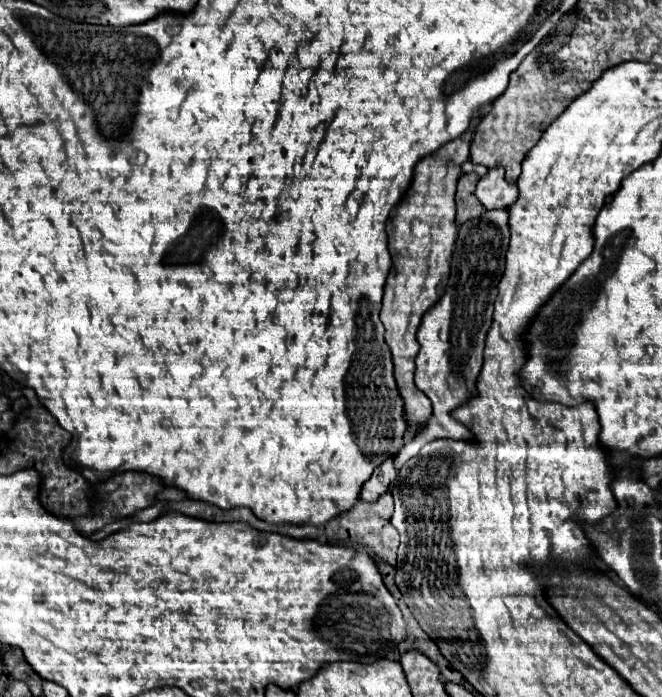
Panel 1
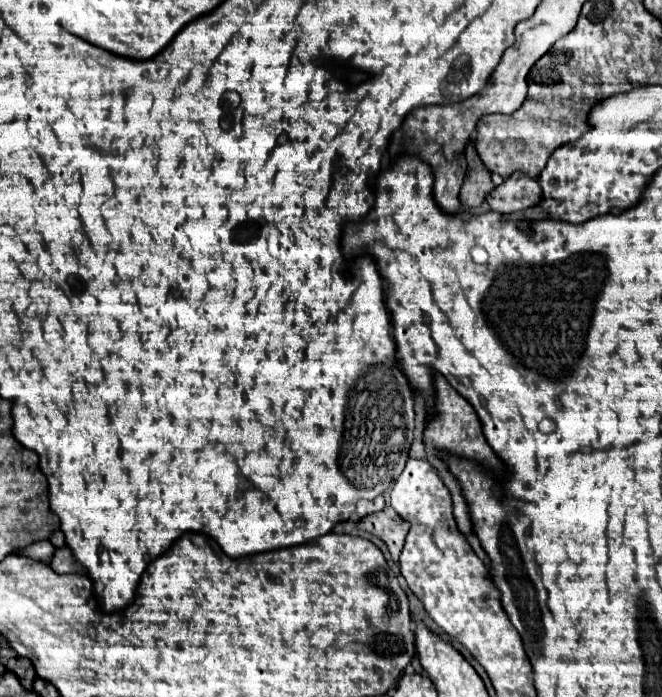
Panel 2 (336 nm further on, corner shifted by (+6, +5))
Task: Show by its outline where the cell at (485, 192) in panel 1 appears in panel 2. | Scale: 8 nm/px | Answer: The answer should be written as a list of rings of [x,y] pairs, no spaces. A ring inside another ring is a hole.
[[[514,172],[508,176],[500,186],[496,186],[488,196],[486,202],[494,212],[520,212],[526,210],[540,200],[538,182],[522,172]]]

